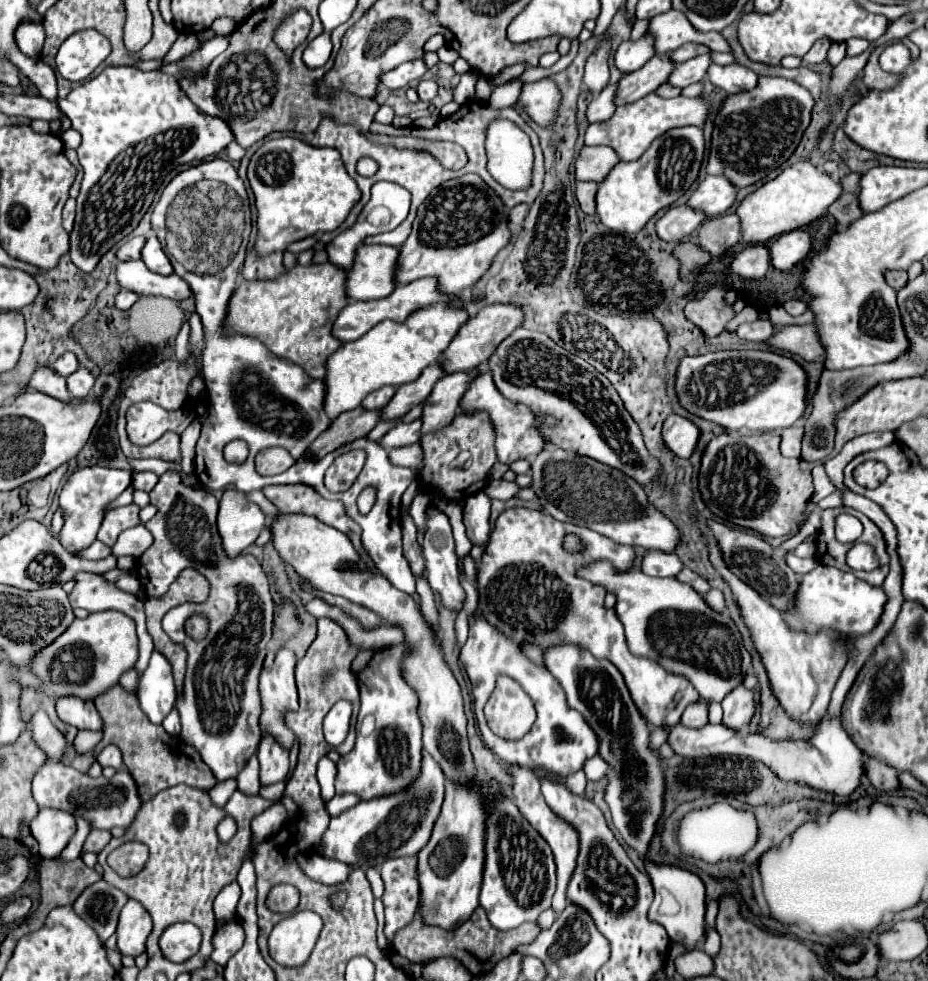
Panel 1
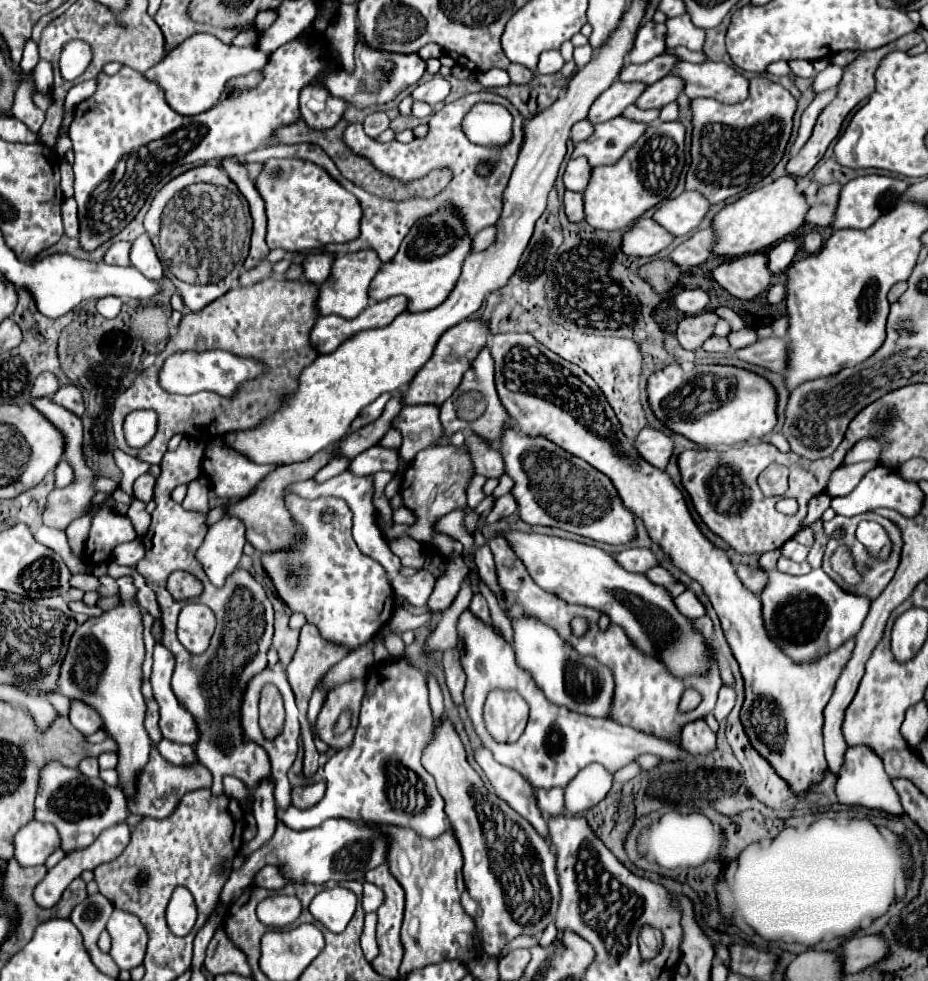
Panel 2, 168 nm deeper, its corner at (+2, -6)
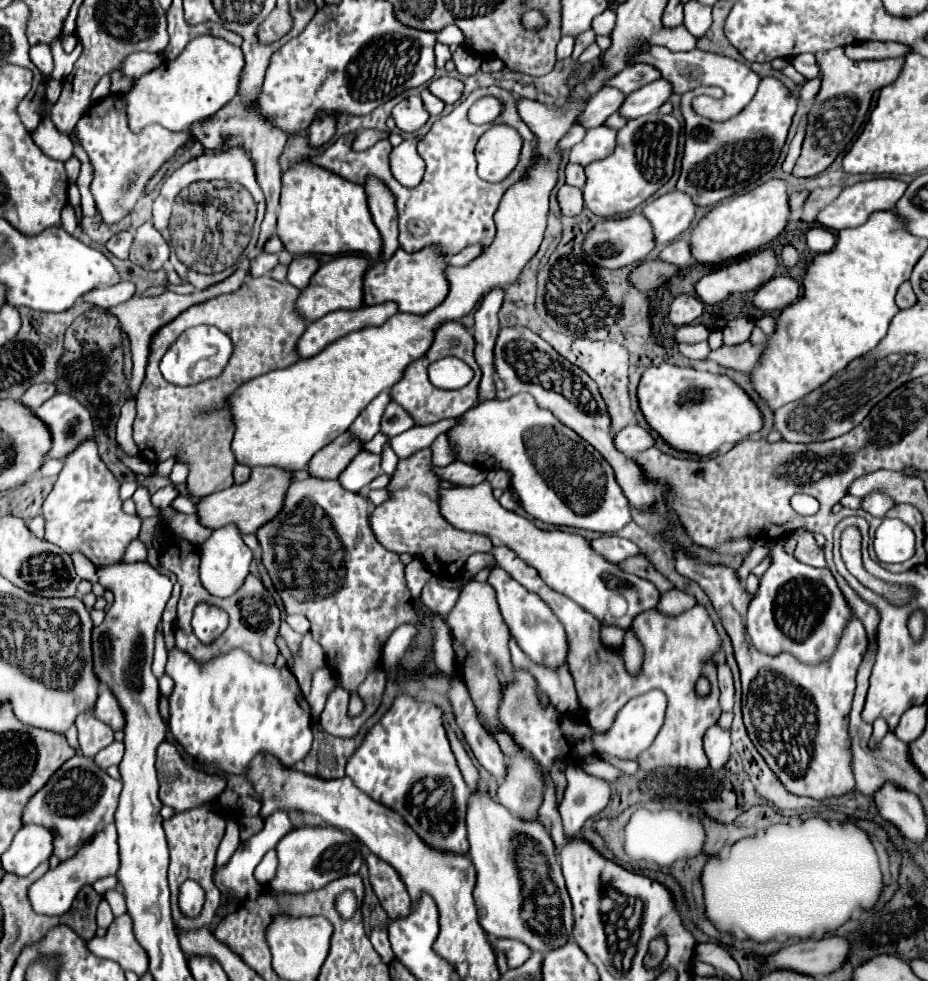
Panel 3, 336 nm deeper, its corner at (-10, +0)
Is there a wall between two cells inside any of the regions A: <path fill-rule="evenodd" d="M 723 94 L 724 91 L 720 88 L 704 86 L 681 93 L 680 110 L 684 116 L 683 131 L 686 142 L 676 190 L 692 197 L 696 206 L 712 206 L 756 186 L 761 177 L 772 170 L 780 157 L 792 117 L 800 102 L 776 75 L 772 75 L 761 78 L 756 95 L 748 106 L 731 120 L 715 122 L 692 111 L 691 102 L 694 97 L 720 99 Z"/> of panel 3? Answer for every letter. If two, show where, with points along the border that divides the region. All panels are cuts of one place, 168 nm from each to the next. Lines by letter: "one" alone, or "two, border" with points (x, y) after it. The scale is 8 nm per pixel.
A: one

